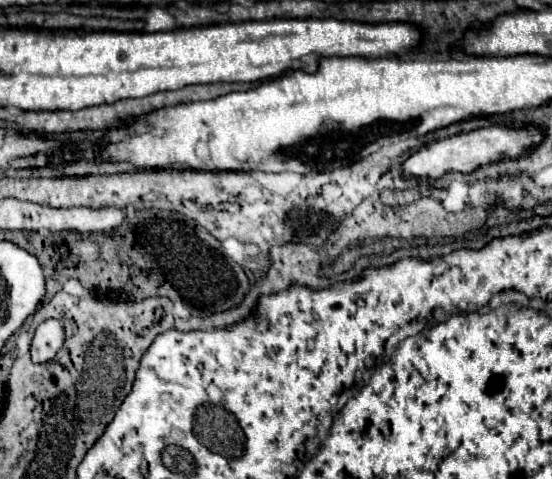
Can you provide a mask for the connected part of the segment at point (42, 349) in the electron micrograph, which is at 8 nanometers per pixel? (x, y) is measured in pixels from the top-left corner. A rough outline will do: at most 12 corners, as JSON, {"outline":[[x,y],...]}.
{"outline":[[44,320],[32,338],[34,364],[50,362],[64,342],[60,320]]}

